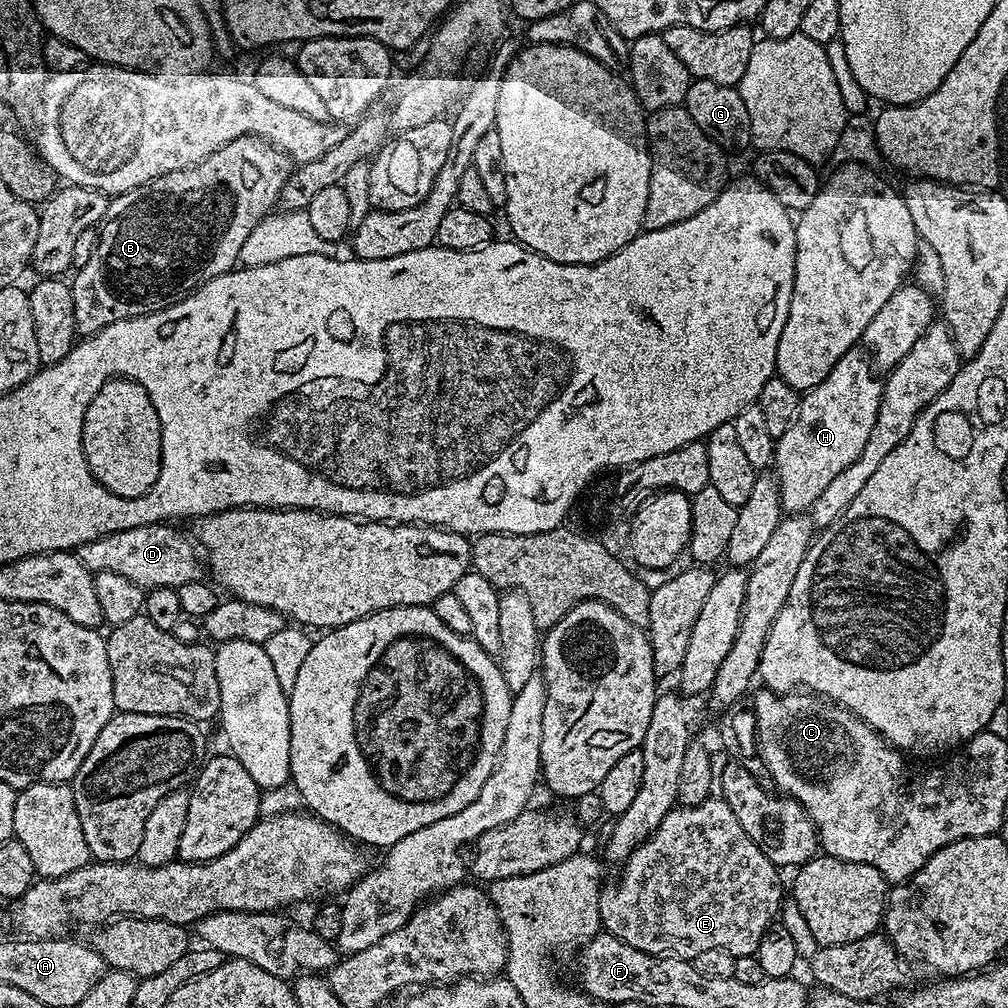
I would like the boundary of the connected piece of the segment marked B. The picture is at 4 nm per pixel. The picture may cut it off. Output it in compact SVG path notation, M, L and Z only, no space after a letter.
M243 136L222 146L222 150L214 150L214 154L202 162L162 174L162 178L154 178L129 192L113 195L104 221L99 225L96 249L90 254L90 262L75 269L76 277L70 280L77 333L87 338L114 322L166 310L206 282L233 271L246 238L279 201L284 171L289 164L288 157L273 144L257 136Z

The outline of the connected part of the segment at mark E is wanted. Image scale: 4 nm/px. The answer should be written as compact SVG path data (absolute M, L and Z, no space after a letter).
M710 798L698 806L690 806L689 808L683 806L671 808L666 814L666 818L662 818L658 830L651 832L644 843L638 845L629 854L627 860L623 861L622 868L624 868L624 873L620 876L620 885L617 888L605 887L600 893L600 923L603 931L609 932L612 936L619 936L630 946L634 946L651 956L673 956L679 960L692 961L695 956L704 953L705 950L718 950L719 948L735 957L749 955L749 945L748 948L744 945L748 936L758 938L762 935L777 919L781 910L781 873L776 865L770 862L770 858L766 858L766 854L762 854L762 850L758 850L758 846L750 838L750 834L746 834L746 830L742 830L742 822L738 822L738 818L734 818L734 810L730 810L730 806L722 798Z

